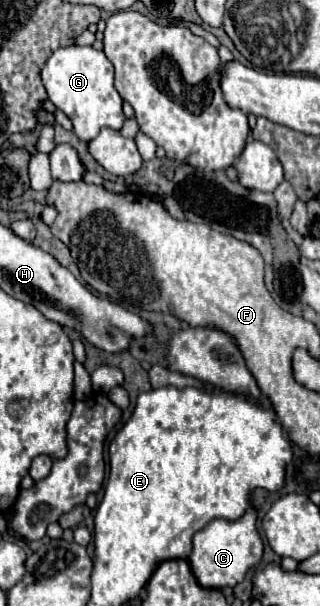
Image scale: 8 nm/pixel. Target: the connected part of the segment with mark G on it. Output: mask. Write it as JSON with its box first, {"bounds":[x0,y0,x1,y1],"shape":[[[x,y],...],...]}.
{"bounds":[42,47,124,141],"shape":[[[60,47],[52,53],[42,69],[42,83],[48,91],[48,99],[62,109],[72,121],[72,133],[80,141],[92,141],[102,127],[120,129],[124,121],[122,99],[114,87],[114,67],[104,55],[104,51],[96,51],[94,47]]]}

